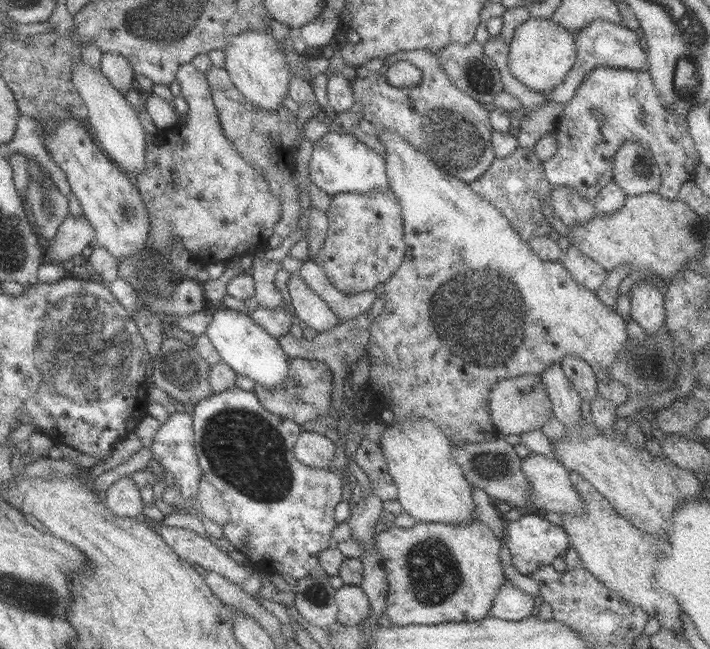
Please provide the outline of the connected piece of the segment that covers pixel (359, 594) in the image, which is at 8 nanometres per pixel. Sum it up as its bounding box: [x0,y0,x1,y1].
[335,585,370,626]

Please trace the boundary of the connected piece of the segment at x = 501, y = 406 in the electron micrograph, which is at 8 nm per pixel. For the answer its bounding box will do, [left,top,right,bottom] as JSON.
[488,374,554,435]

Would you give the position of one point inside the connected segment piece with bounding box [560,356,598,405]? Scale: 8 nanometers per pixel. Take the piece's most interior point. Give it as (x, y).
(581, 376)

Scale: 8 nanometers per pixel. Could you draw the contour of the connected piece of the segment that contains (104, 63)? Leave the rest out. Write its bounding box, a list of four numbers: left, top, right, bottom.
[100,53,137,95]

